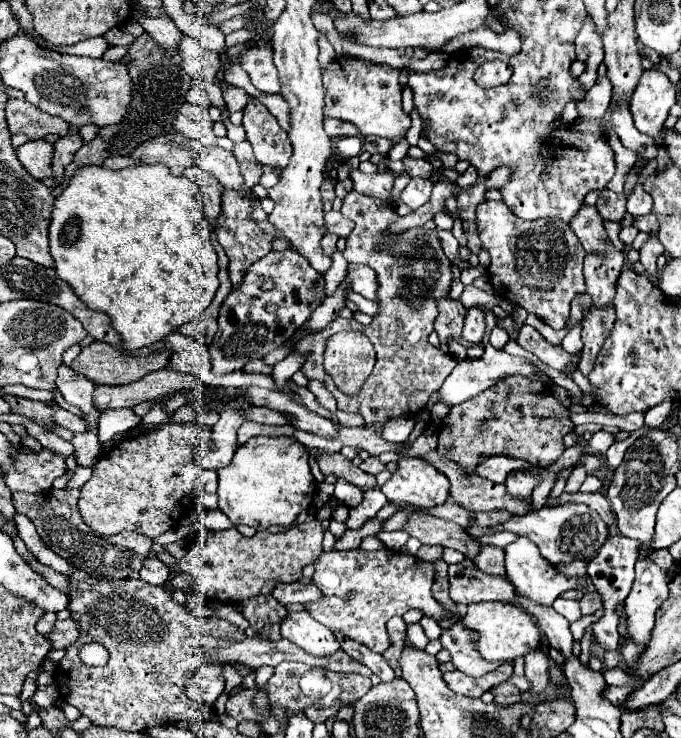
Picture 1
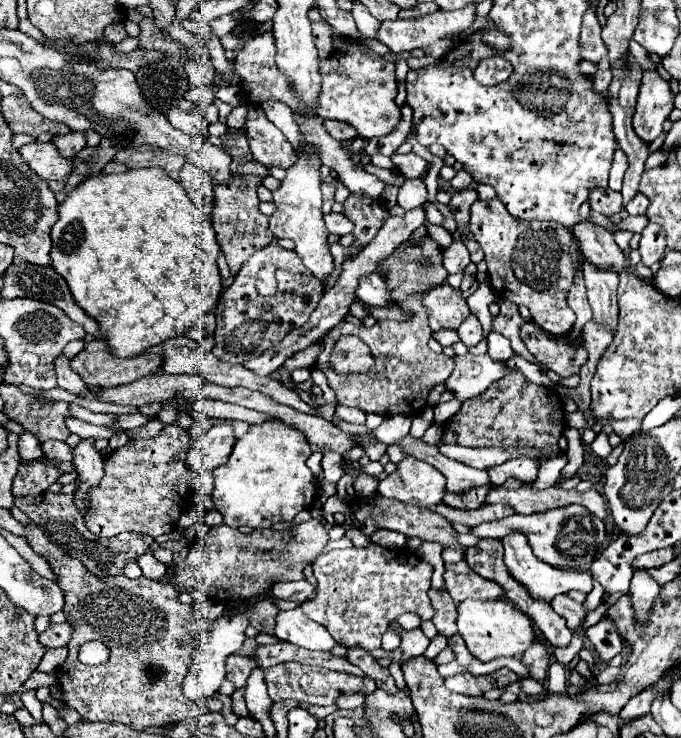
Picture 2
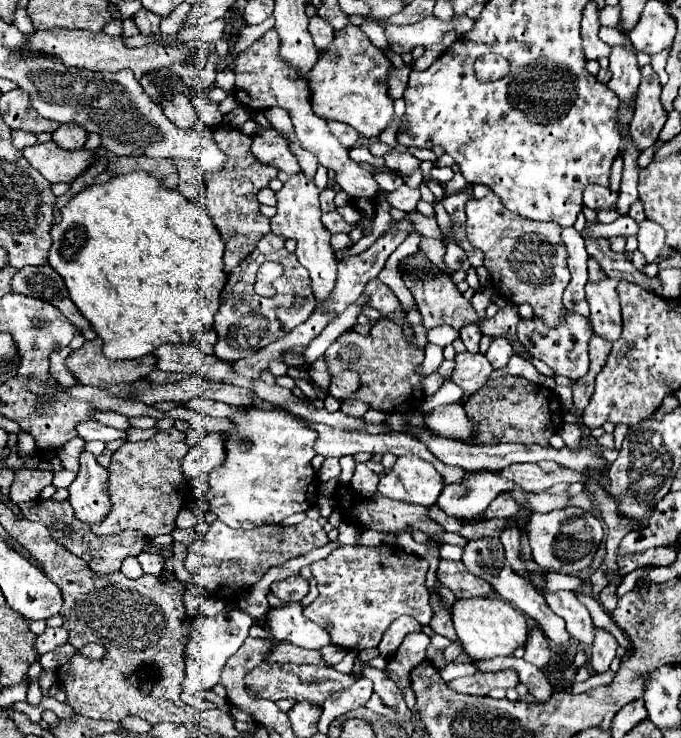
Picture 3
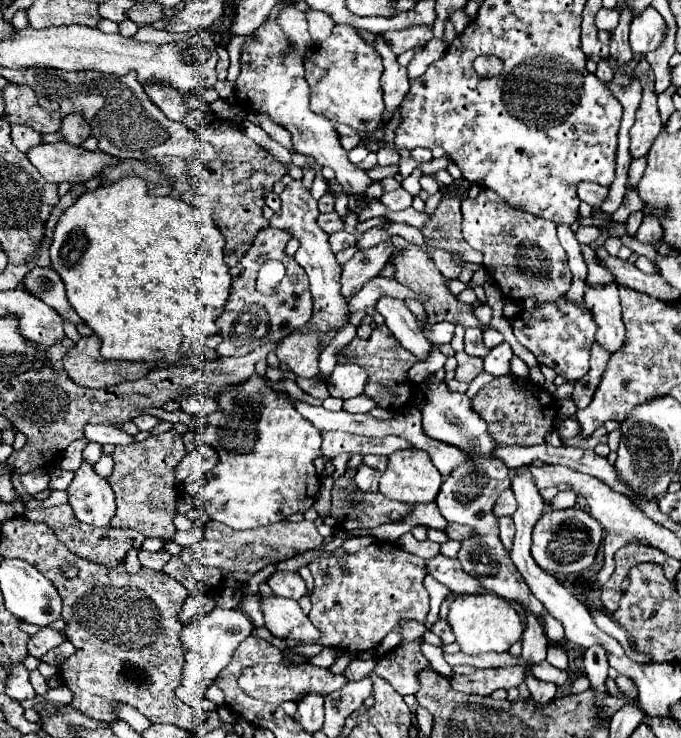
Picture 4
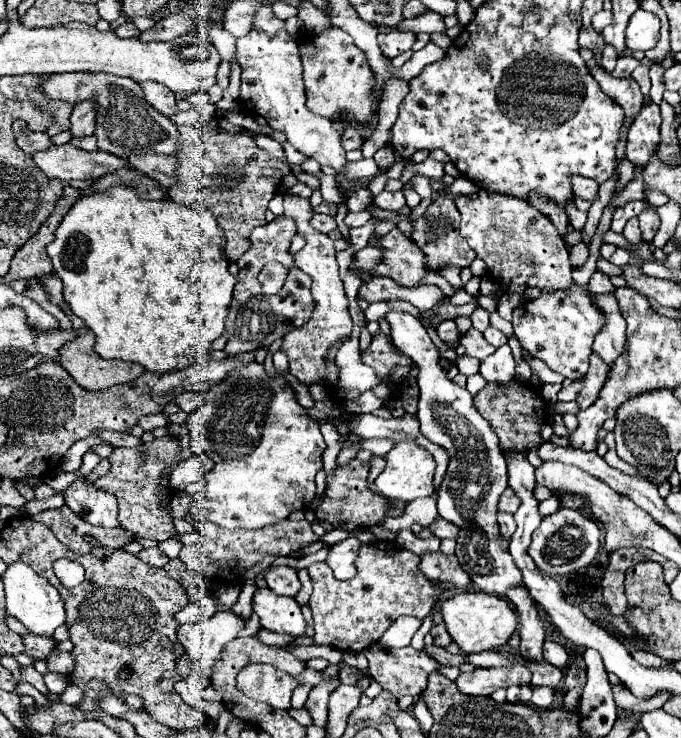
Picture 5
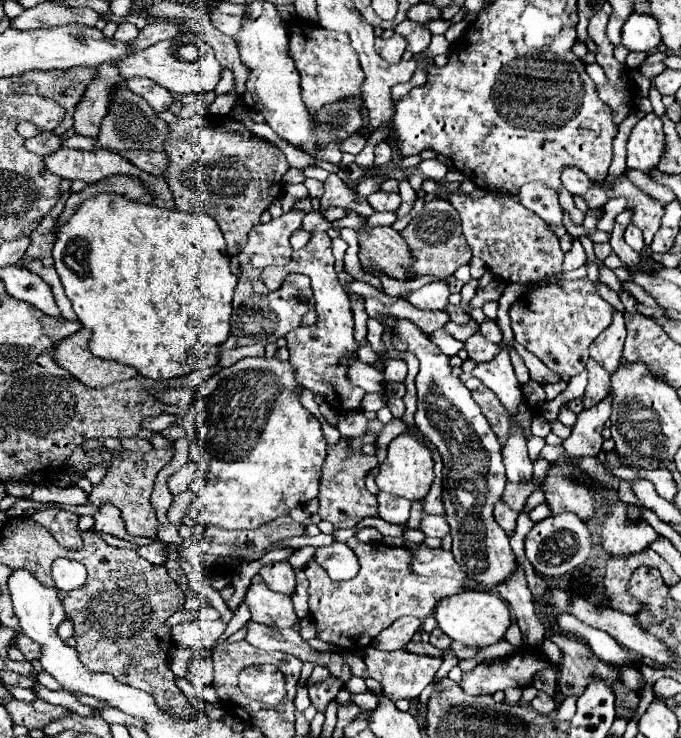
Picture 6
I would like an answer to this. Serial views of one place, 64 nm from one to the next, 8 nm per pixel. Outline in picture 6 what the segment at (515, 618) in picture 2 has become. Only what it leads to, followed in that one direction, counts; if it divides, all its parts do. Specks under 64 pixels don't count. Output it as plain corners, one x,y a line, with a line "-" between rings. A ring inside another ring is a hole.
466,590
454,596
446,596
444,600
440,600
440,604
436,604
436,620
438,628
442,628
442,632
448,634
452,640
478,650
504,640
506,630
514,622
508,604
494,592
482,592
482,590

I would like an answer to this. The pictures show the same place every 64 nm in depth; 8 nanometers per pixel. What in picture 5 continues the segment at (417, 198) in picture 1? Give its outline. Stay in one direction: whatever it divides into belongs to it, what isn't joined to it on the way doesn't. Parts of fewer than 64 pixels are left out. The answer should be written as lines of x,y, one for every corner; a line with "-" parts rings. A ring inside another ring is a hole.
398,190
398,192
380,192
376,198
374,198
374,204
378,208
384,208
384,210
400,210
406,206
406,198
404,198
404,192

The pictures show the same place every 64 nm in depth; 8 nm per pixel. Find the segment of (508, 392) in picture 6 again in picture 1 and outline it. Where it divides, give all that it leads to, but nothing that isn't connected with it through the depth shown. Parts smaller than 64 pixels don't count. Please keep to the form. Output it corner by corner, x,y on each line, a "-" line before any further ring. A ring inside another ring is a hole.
496,326
492,332
490,332
490,344
494,346
494,348
502,348
506,342
508,342
508,332
504,330
504,328
500,328
500,326

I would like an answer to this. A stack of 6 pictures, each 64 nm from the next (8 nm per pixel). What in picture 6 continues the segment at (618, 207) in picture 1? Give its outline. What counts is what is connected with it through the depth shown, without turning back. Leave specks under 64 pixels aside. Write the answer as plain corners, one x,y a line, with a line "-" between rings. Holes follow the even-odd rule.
564,168
562,180
564,180
564,188
568,192
572,192
572,194
584,194
592,186
592,180
588,176
584,176
584,172
580,172
576,168

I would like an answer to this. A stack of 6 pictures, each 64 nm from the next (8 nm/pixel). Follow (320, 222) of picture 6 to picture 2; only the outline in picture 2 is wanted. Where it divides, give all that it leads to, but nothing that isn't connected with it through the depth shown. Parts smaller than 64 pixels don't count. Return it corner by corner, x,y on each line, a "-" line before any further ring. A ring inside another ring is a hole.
336,212
324,214
324,222
326,222
328,232
332,232
332,234
344,236
344,234
352,232
352,222
344,214
336,214

